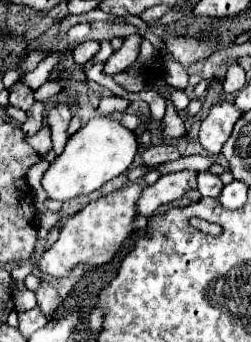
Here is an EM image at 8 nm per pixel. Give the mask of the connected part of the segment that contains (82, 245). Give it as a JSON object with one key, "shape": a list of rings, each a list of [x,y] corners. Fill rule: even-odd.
{"shape":[[[140,183],[126,185],[106,197],[100,197],[90,202],[82,211],[68,217],[64,221],[60,239],[40,259],[40,263],[38,263],[40,273],[44,277],[64,279],[76,267],[96,269],[96,267],[112,261],[112,257],[122,249],[122,243],[134,233],[132,220],[138,215],[136,202],[140,199],[142,191],[144,191],[144,187]]]}

